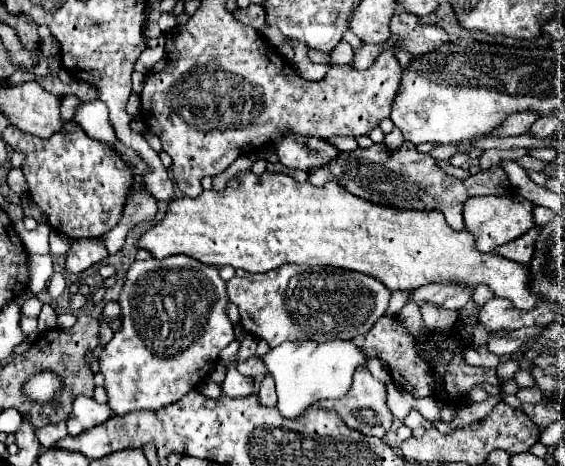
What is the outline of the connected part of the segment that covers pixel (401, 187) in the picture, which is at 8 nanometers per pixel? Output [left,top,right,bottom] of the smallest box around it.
[307,143,509,231]

